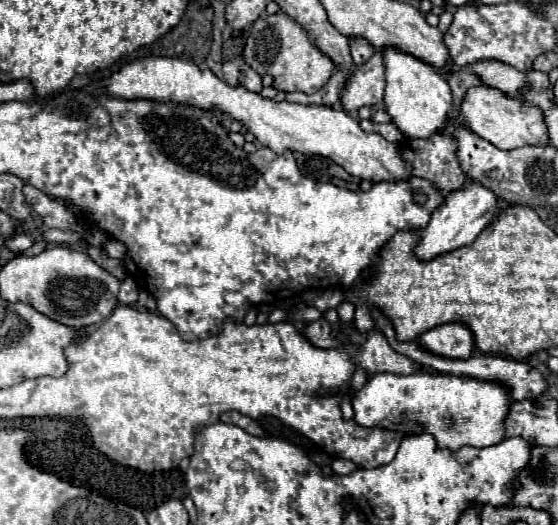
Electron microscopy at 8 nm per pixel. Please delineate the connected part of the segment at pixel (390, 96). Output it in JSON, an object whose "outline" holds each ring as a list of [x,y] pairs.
{"outline":[[[395,47],[381,49],[383,65],[385,65],[385,107],[387,113],[393,117],[393,123],[401,129],[405,137],[421,137],[427,139],[429,135],[437,133],[445,127],[447,117],[453,109],[451,87],[447,79],[429,63],[403,53]]]}

